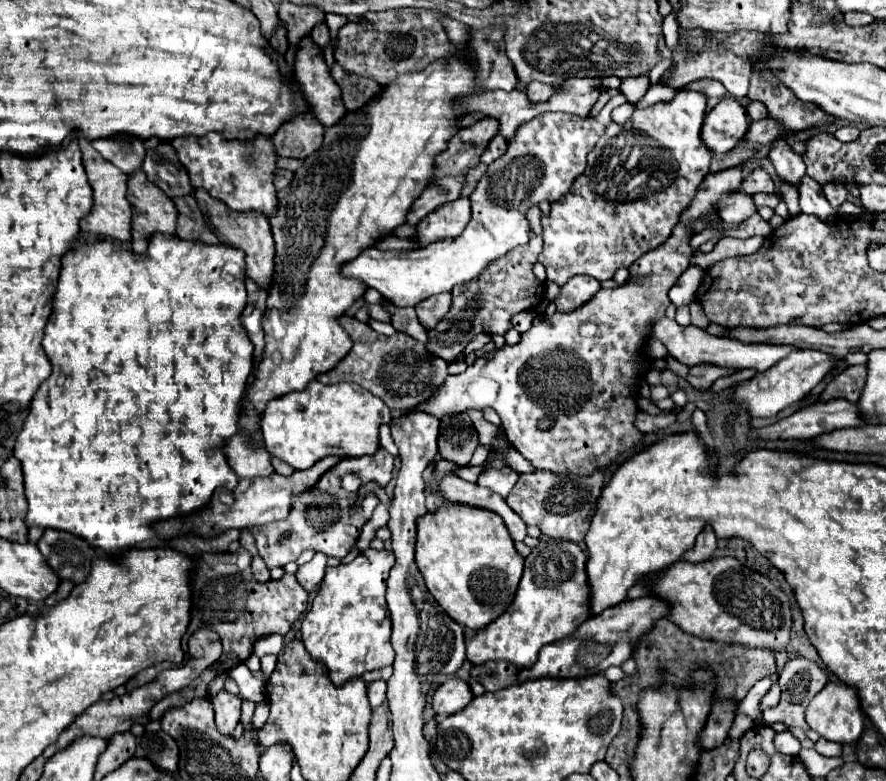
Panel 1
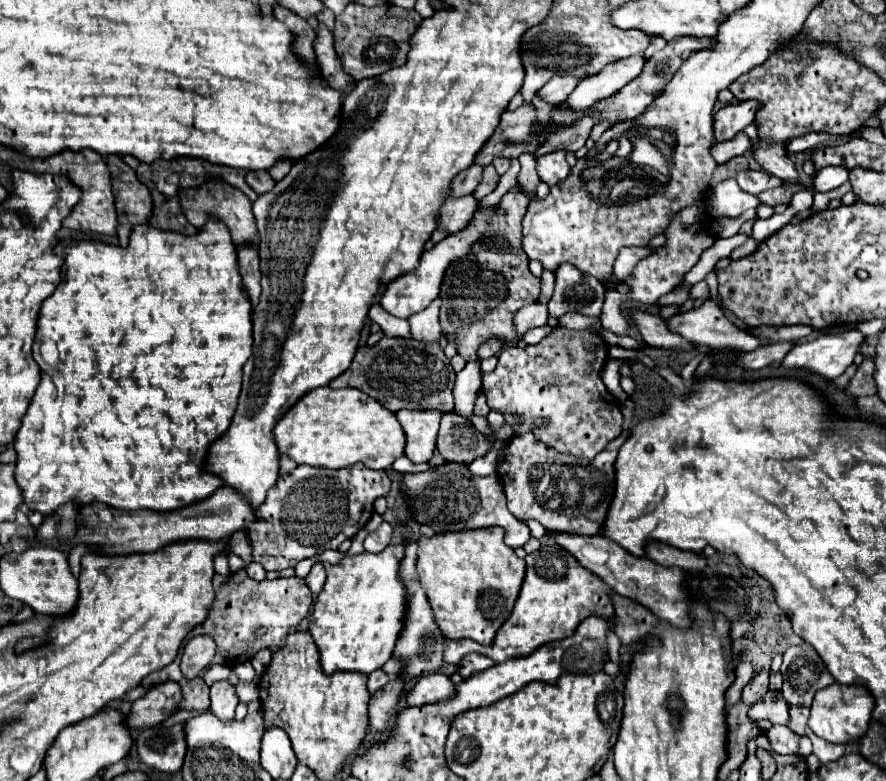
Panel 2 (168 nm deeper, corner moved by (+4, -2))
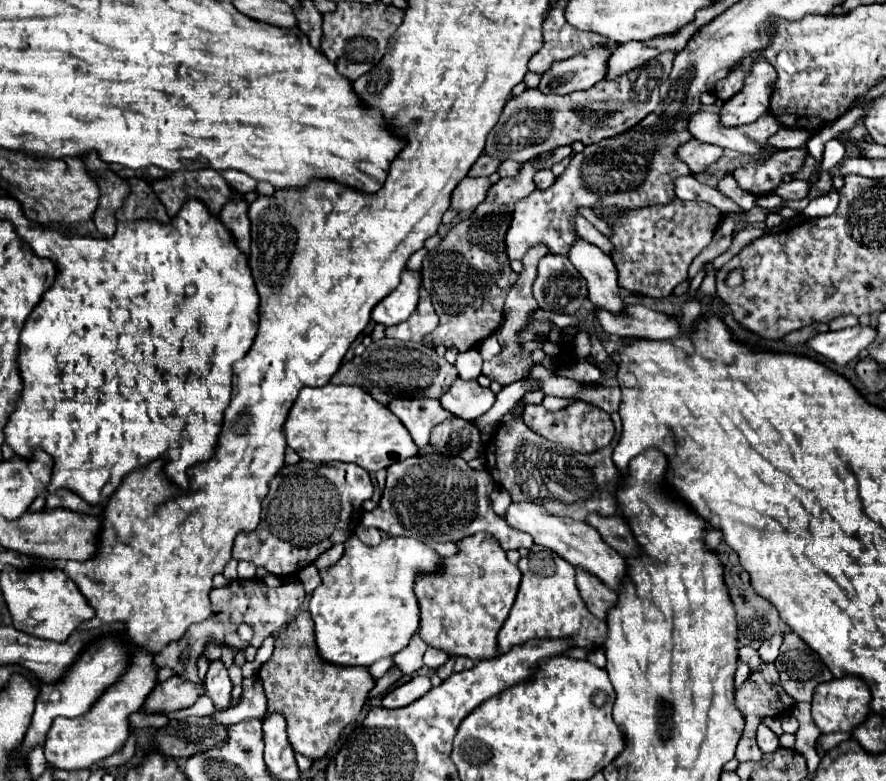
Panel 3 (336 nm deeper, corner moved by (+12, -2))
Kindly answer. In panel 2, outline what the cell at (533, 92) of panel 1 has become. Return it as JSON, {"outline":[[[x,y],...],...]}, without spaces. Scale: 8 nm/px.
{"outline":[[[556,75],[538,93],[540,93],[540,97],[546,103],[558,105],[558,103],[562,103],[572,93],[572,89],[576,85],[578,85],[578,79],[576,77],[560,77],[560,75]]]}

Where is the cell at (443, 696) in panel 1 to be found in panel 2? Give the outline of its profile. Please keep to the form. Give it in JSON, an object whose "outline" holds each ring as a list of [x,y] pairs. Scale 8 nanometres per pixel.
{"outline":[[[432,673],[420,677],[414,683],[414,687],[406,693],[406,703],[410,707],[418,707],[418,705],[444,701],[450,697],[454,697],[454,683],[442,673]]]}

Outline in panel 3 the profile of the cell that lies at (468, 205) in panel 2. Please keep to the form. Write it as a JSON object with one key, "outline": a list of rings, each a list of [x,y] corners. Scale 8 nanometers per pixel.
{"outline":[[[464,177],[452,193],[450,209],[454,209],[454,211],[472,211],[472,209],[476,209],[476,205],[480,205],[484,201],[488,187],[490,187],[490,181],[484,179],[484,177],[482,179]]]}

